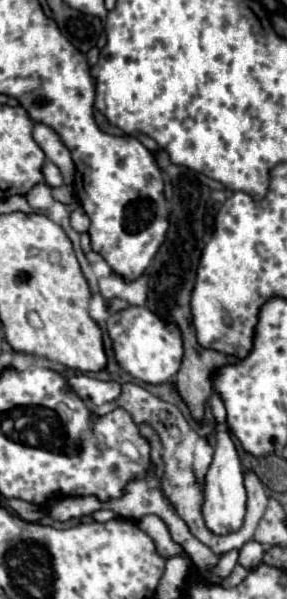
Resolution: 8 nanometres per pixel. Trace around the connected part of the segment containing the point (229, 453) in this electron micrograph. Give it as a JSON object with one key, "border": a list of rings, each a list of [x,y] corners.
{"border":[[[213,393],[211,395],[211,409],[213,415],[217,417],[217,447],[215,447],[215,455],[213,455],[213,463],[205,475],[205,489],[203,489],[203,519],[207,529],[213,535],[229,535],[235,533],[243,527],[243,519],[245,519],[245,485],[243,485],[243,469],[235,451],[235,443],[231,441],[229,433],[227,433],[227,425],[225,425],[225,407],[221,403],[221,399]]]}

